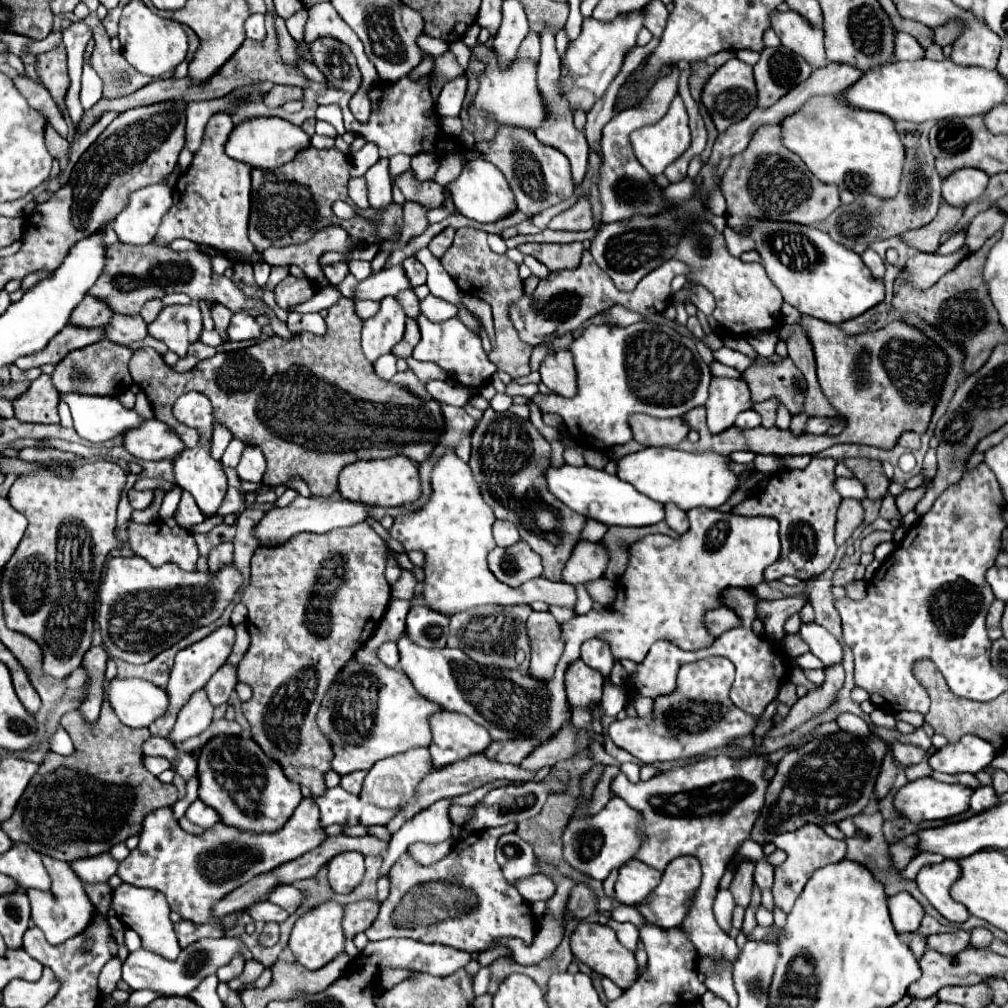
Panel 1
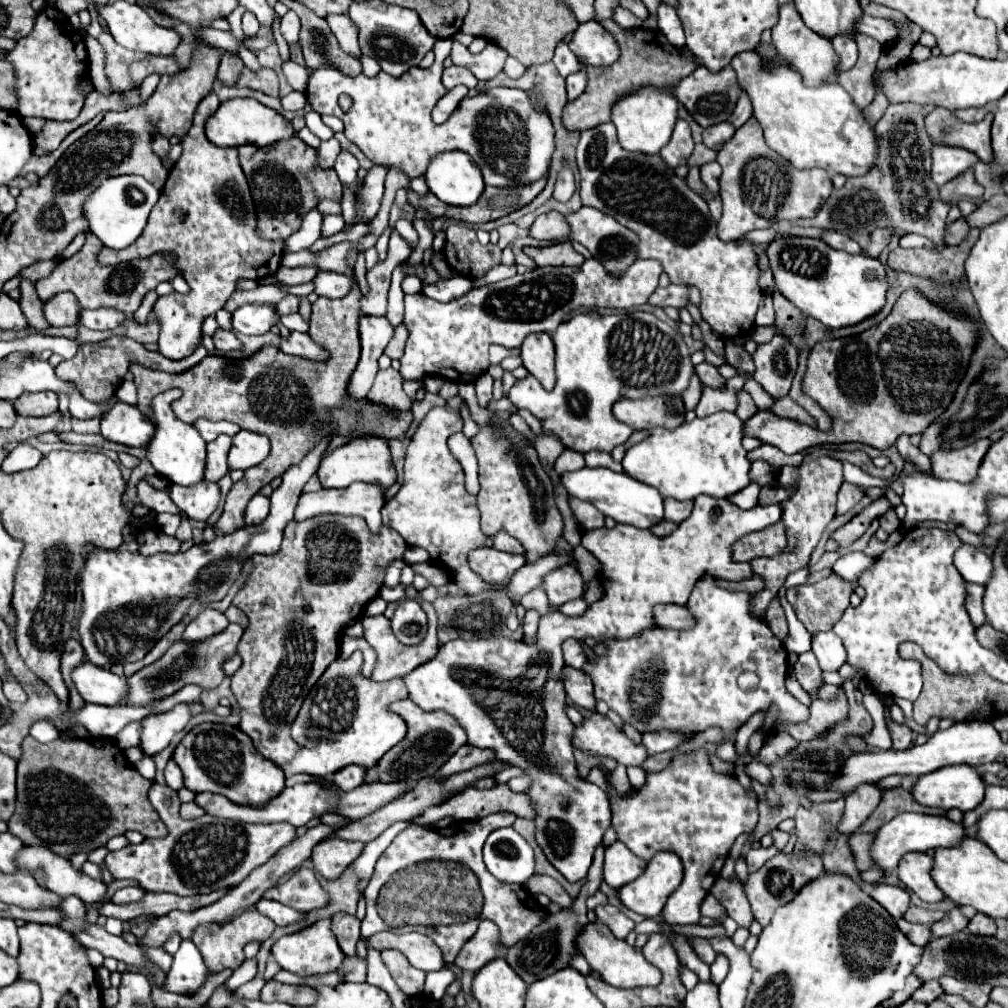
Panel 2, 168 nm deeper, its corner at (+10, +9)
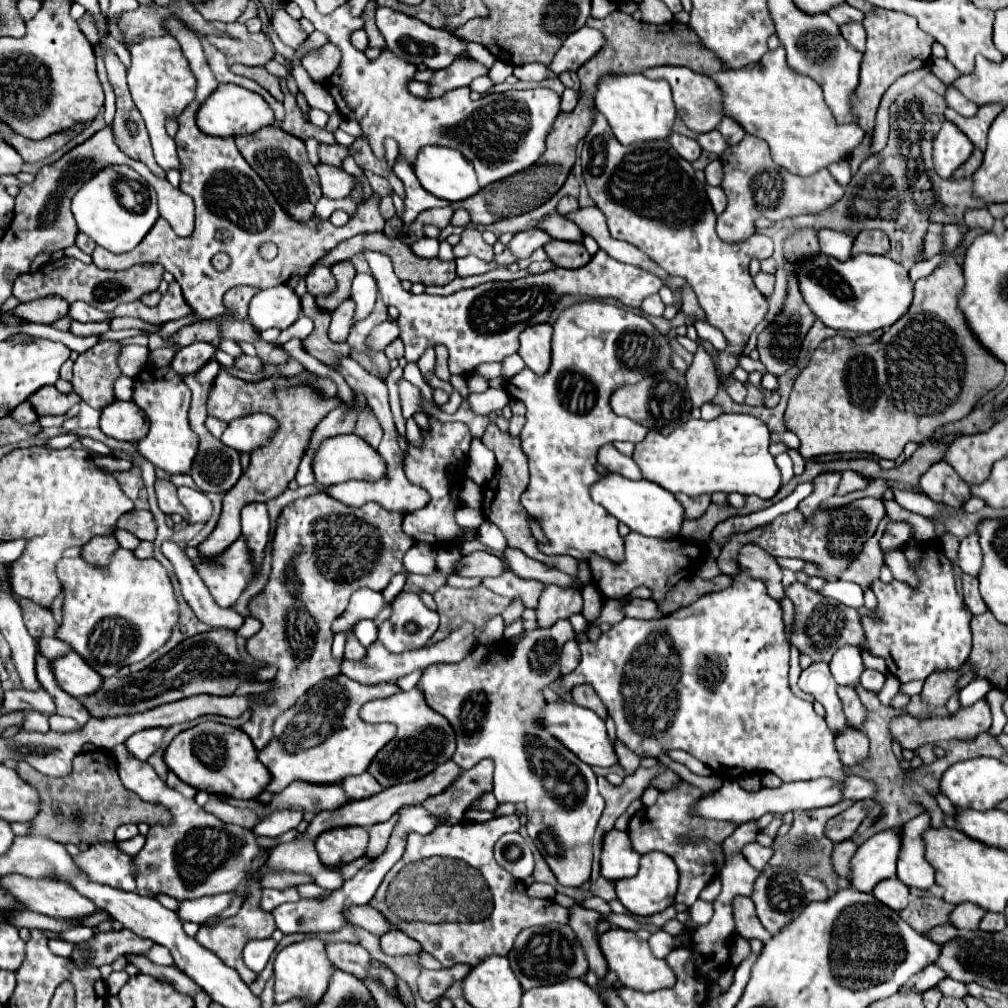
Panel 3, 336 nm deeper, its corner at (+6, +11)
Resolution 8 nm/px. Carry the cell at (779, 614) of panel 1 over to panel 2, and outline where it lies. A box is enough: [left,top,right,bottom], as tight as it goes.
[786,574,852,636]

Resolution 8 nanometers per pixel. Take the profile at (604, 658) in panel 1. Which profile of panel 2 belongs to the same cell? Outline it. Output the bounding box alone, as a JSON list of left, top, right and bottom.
[562,638,586,668]

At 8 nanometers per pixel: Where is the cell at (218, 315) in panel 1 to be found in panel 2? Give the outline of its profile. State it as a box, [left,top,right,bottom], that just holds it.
[214,328,242,354]

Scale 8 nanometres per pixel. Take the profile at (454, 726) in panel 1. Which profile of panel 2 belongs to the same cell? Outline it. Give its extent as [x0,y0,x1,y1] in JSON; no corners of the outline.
[378,700,466,784]

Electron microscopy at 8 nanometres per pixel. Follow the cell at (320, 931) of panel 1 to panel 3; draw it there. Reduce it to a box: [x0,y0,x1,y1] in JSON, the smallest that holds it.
[274,938,334,1004]

